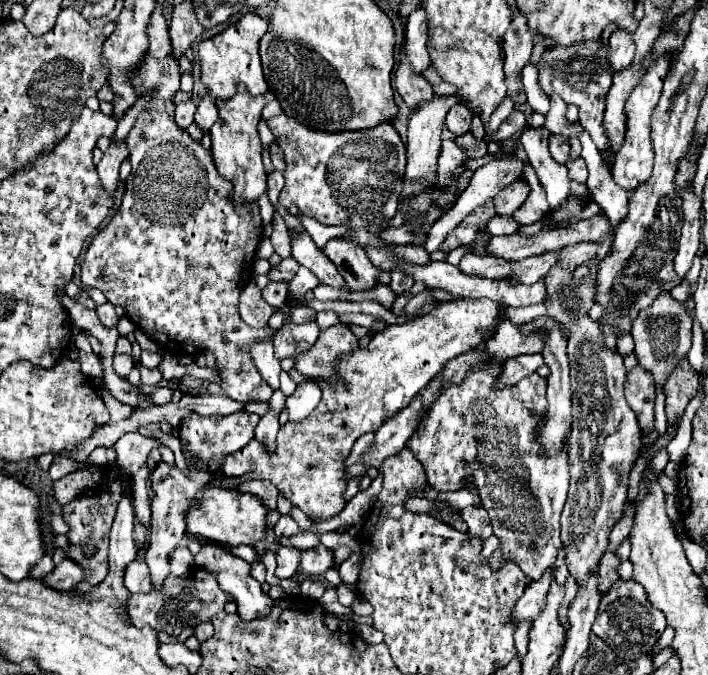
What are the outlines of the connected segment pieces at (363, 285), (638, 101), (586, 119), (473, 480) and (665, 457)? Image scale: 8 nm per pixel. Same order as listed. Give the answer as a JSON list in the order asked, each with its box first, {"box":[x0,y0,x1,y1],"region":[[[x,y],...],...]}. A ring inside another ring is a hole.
[{"box":[323,240,381,290],"region":[[[329,240],[323,246],[323,252],[337,266],[339,274],[345,278],[351,290],[367,290],[377,284],[377,274],[381,270],[375,268],[365,256],[363,248],[357,248],[357,244],[353,244],[351,240]]]},{"box":[611,54,669,192],"region":[[[669,54],[659,56],[653,66],[645,70],[645,76],[641,76],[641,84],[629,94],[629,100],[625,102],[625,116],[627,116],[627,130],[625,130],[625,140],[621,148],[615,154],[615,166],[611,170],[613,180],[621,186],[633,192],[641,182],[645,182],[651,176],[653,168],[653,142],[651,142],[651,114],[659,102],[663,80],[669,72]]]},{"box":[537,40,613,168],"region":[[[587,40],[575,46],[557,46],[549,48],[541,54],[537,62],[539,68],[539,84],[541,90],[551,96],[557,94],[565,100],[565,104],[575,104],[579,108],[579,124],[589,132],[597,150],[603,158],[611,160],[609,168],[613,166],[613,152],[609,152],[609,142],[603,130],[603,112],[605,112],[605,96],[611,88],[613,74],[607,70],[607,54],[609,48],[603,48],[601,40]]]},{"box":[409,362,569,580],"region":[[[487,362],[483,368],[471,368],[461,384],[441,388],[429,414],[421,420],[417,434],[411,436],[409,450],[413,450],[413,456],[425,468],[427,484],[433,490],[455,492],[461,488],[477,488],[481,506],[489,512],[493,534],[499,538],[499,548],[489,556],[491,569],[497,571],[513,561],[527,578],[539,580],[543,572],[553,566],[561,546],[559,516],[569,488],[567,450],[561,450],[557,456],[541,456],[541,448],[537,448],[537,440],[533,440],[533,436],[537,436],[537,424],[541,424],[541,416],[545,416],[547,408],[547,380],[533,372],[517,384],[497,390],[497,378],[499,364],[491,366],[491,362]]]},{"box":[651,448,669,474],"region":[[[661,448],[659,452],[655,452],[655,456],[653,456],[653,460],[651,460],[653,464],[653,470],[657,472],[657,474],[661,474],[661,470],[667,466],[667,462],[669,462],[669,452],[665,450],[665,448]]]}]

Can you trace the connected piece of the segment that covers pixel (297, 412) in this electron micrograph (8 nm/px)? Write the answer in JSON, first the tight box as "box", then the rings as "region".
{"box":[287,382,321,422],"region":[[[305,382],[301,386],[297,386],[295,394],[287,398],[287,412],[289,412],[289,420],[293,422],[299,422],[301,418],[307,418],[315,406],[319,404],[321,400],[321,392],[319,392],[319,386],[313,384],[313,382]]]}

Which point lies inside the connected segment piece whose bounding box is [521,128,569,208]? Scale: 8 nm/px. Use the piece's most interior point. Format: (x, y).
(553, 177)

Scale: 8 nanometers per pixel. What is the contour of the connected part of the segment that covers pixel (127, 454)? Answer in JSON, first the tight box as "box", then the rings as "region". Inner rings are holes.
{"box":[113,434,175,474],"region":[[[125,434],[121,436],[113,448],[117,452],[117,464],[121,466],[121,470],[125,470],[127,474],[135,474],[147,460],[151,448],[158,447],[162,456],[162,460],[170,466],[175,465],[175,458],[172,450],[163,445],[160,441],[145,438],[141,434]]]}

